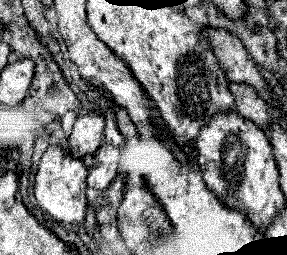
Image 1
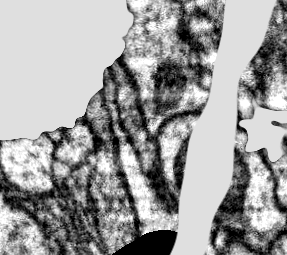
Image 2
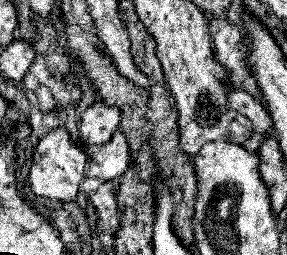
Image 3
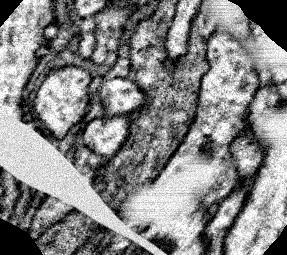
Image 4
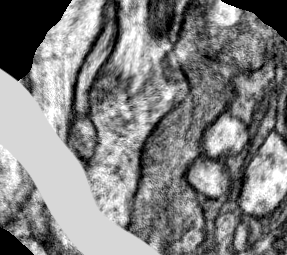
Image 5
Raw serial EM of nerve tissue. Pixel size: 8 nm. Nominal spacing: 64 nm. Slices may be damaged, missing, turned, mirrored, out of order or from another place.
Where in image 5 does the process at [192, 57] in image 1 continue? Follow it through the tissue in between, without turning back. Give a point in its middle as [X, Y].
[120, 114]

